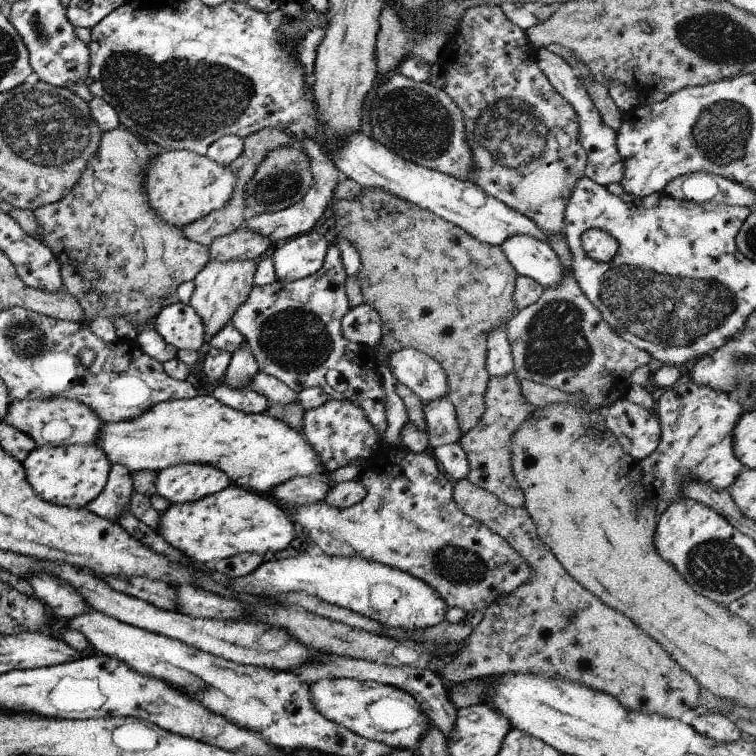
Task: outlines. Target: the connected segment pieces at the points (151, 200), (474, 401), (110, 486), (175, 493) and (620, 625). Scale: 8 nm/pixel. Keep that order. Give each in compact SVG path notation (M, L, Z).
M178 149L152 155L143 178L147 204L167 225L182 229L210 212L225 207L233 193L237 176L207 156Z
M364 187L363 193L352 200L344 200L341 198L336 201L334 212L336 215L336 236L340 235L347 238L360 253L361 267L357 274L357 278L361 284L362 296L366 303L368 303L381 318L381 344L386 353L396 353L402 349L413 348L431 356L441 364L441 368L446 371L448 381L447 398L454 406L456 418L458 418L458 426L462 430L462 437L468 433L474 426L479 425L480 420L485 412L485 395L488 389L488 382L490 381L490 374L486 369L486 338L488 334L507 323L516 314L517 309L514 306L513 293L515 291L515 278L517 272L510 264L508 257L504 254L501 246L489 245L474 238L468 234L463 228L444 220L437 214L424 210L419 206L412 205L411 202L403 201L401 198L392 197L390 193L384 192L380 189L370 189Z
M111 465L106 486L102 492L85 507L94 514L116 521L122 510L129 510L129 500L134 491L132 472L125 466Z
M181 463L157 472L157 493L171 503L196 502L232 484L221 470L200 463Z
M467 479L456 481L452 485L454 502L464 514L476 522L482 522L492 532L504 538L531 568L531 580L516 588L507 597L496 598L486 612L484 619L474 627L473 633L462 644L462 650L452 657L450 662L439 662L435 669L446 680L464 683L468 680L488 676L498 676L506 672L524 672L524 674L544 674L561 677L579 683L592 690L600 690L614 696L624 708L647 714L660 714L666 718L680 719L682 714L699 705L700 689L698 682L662 650L658 642L646 636L624 614L603 604L594 594L581 586L564 570L554 557L550 548L540 540L536 524L530 514L522 508L513 508L503 504L494 494L474 486Z

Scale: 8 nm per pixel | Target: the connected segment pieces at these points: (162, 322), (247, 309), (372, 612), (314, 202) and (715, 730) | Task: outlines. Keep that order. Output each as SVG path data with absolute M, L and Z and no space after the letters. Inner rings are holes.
M174 302L166 305L154 318L153 324L158 334L177 350L204 351L204 325L189 304Z
M332 244L318 272L294 282L276 279L267 285L254 284L230 324L245 338L260 371L282 381L296 394L309 388L319 388L330 399L352 401L361 407L378 432L385 432L388 421L383 388L377 376L376 350L349 341L342 334L342 317L351 309L345 289L347 275L342 255ZM328 370L332 370L332 374L340 374L338 384L342 390L328 384Z
M303 553L296 558L268 557L246 576L230 579L227 588L253 595L275 595L304 590L316 598L357 612L390 629L427 629L441 623L449 607L435 588L406 571L360 557L312 556Z
M304 137L298 144L309 156L310 172L315 182L314 185L309 188L304 198L295 205L275 213L255 215L250 219L246 219L244 222L244 226L252 229L252 232L260 236L267 237L272 245L279 245L288 239L311 231L316 222L320 220L322 214L324 214L328 202L330 202L336 194L334 190L338 184L339 169L335 166L333 161L323 153L321 146L310 137Z
M708 713L695 717L690 725L700 735L713 739L718 743L732 743L741 738L741 731L736 728L734 720L728 720L730 716Z

